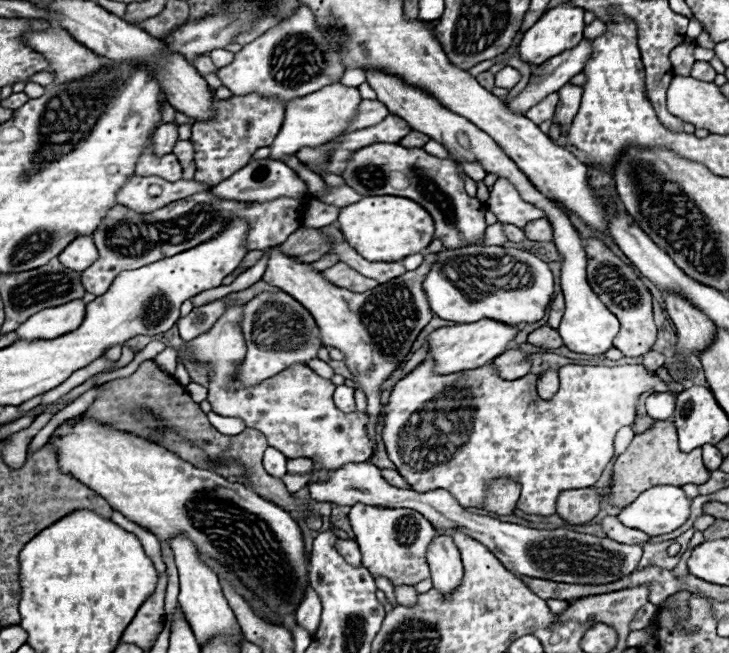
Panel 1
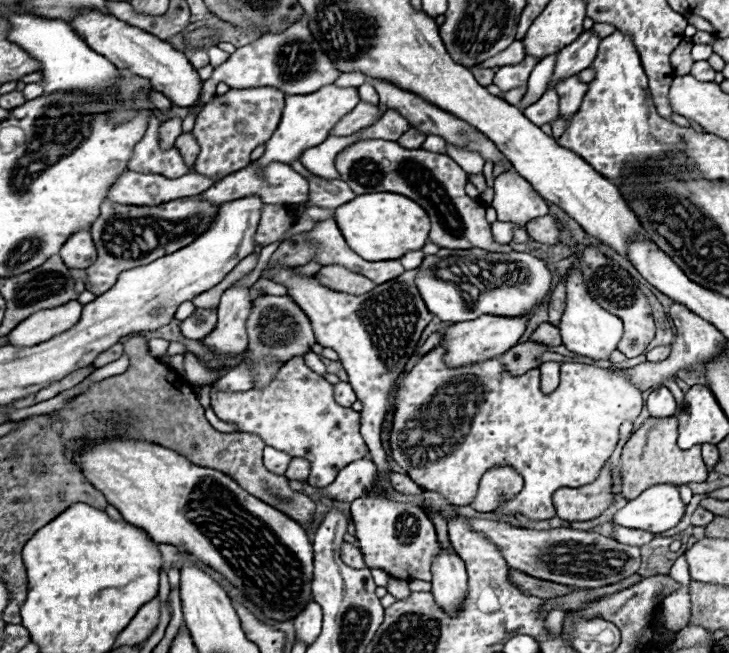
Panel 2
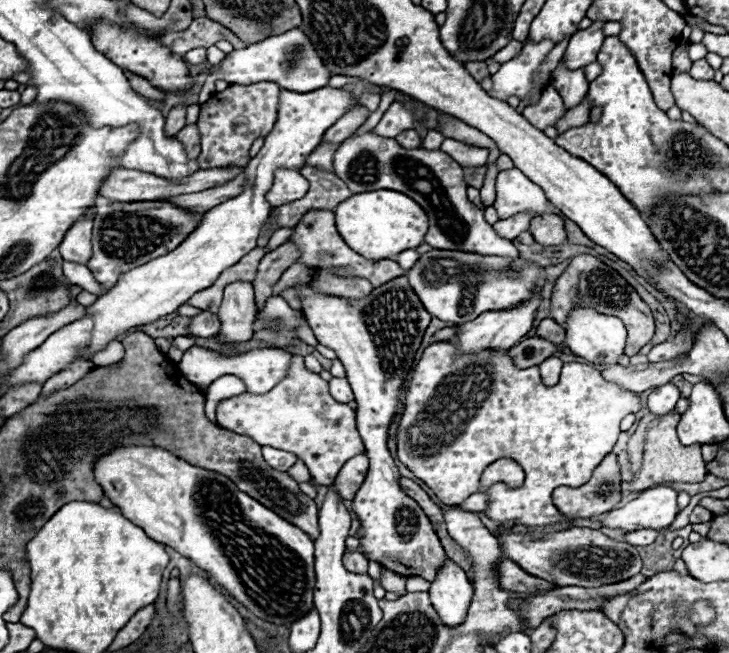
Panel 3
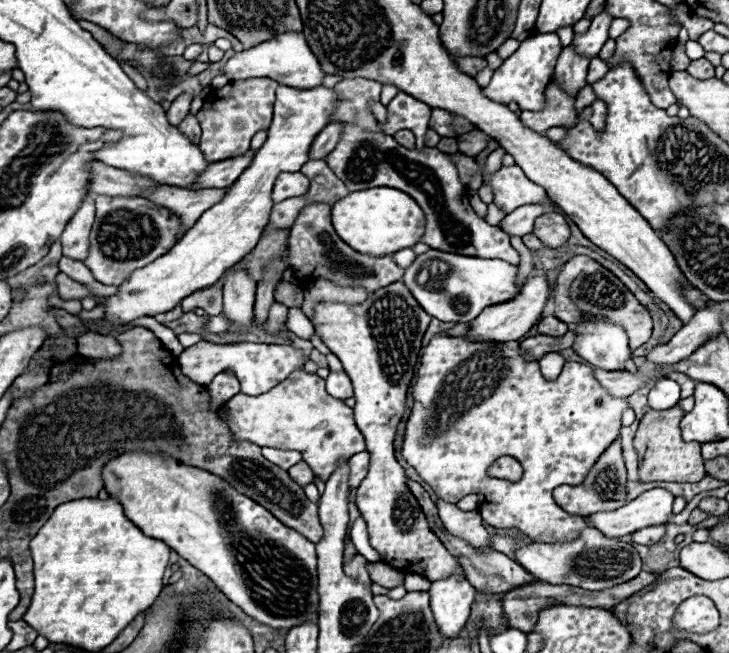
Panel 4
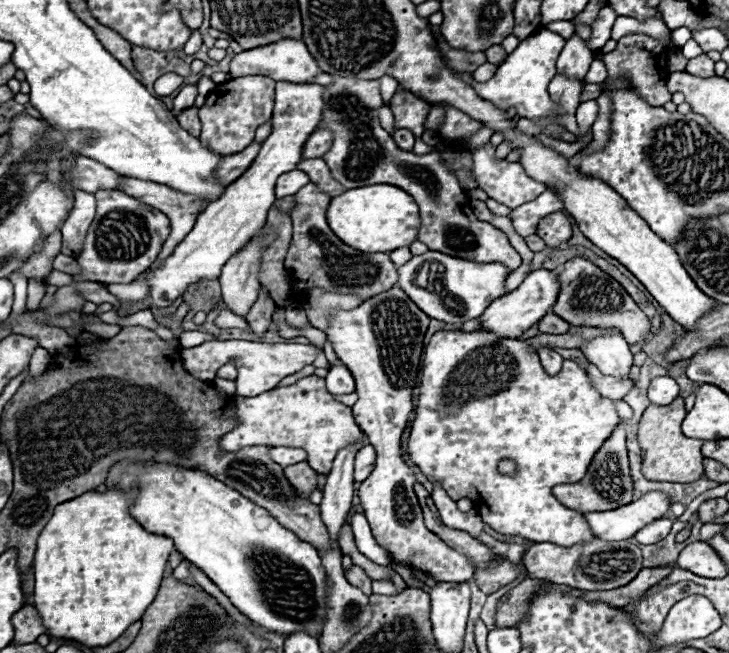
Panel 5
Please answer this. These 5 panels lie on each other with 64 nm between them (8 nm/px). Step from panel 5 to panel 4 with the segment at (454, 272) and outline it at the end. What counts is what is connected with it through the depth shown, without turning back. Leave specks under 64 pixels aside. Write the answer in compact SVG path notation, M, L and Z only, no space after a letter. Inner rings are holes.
M430 250L426 254L416 256L416 260L404 270L402 282L408 286L408 290L418 300L418 304L424 308L424 312L428 312L432 318L438 318L442 322L470 322L486 306L506 302L520 292L520 286L514 284L516 270L518 270L518 266L512 266L504 260L482 260L482 258L472 258L472 256L458 256L458 254L450 254L450 252ZM430 260L442 260L450 266L450 270L444 278L444 284L440 284L440 288L436 288L434 282L430 282L430 286L420 286L416 282L420 270Z

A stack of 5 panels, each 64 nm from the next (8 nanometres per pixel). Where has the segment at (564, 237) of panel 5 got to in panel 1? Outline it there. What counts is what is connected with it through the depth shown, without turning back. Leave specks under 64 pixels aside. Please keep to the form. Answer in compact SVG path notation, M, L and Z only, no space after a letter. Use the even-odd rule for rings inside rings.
M540 218L540 220L532 220L524 226L526 238L528 240L536 240L536 242L552 242L554 240L554 230L548 218Z

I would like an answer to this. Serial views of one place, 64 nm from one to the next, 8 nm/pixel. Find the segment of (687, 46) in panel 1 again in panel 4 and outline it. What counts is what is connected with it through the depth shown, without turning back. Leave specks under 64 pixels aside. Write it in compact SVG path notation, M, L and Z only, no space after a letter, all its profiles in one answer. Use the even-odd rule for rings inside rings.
M676 46L674 48L674 54L672 54L672 72L678 72L678 70L686 70L688 68L688 62L692 62L686 54L684 54L684 46Z

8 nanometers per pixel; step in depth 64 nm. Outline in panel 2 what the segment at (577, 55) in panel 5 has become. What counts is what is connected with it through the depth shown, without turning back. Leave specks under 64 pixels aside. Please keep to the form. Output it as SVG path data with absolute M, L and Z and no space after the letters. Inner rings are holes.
M578 74L568 76L568 78L560 80L560 82L556 82L554 90L556 90L558 96L560 96L560 116L570 118L572 114L578 112L586 88L588 88L588 86L584 86L584 82L578 78Z

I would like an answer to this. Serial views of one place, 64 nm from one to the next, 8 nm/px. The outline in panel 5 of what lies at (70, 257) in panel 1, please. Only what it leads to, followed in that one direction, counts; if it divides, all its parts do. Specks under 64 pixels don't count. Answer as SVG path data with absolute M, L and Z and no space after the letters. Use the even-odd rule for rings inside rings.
M76 190L74 208L72 208L70 216L66 218L66 222L62 224L62 238L64 238L62 254L74 256L74 258L80 254L84 236L88 232L88 226L94 220L94 212L96 212L96 198L94 198L94 194Z

